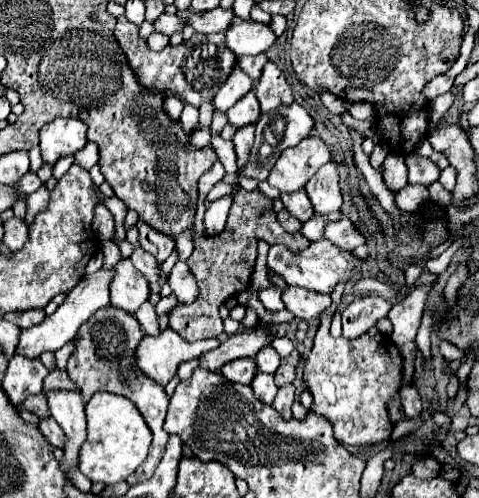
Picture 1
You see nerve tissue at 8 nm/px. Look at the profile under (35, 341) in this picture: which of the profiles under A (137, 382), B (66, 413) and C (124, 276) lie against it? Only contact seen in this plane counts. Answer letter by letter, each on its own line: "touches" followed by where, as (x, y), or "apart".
A: touches (88, 318)
B: apart
C: touches (110, 284)

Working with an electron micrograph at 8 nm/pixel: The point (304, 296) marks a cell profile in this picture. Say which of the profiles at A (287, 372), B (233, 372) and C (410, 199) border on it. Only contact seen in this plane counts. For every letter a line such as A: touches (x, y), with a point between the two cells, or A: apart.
A: apart
B: apart
C: apart

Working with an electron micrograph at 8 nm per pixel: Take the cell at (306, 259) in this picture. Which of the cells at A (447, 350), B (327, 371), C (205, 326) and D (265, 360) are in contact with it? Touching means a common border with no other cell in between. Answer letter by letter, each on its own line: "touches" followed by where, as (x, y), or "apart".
A: apart
B: touches (336, 284)
C: touches (291, 249)
D: apart

